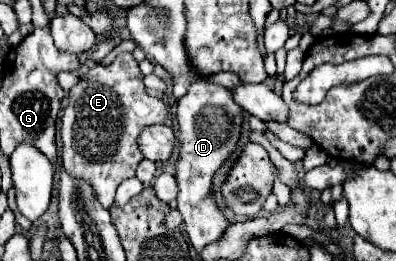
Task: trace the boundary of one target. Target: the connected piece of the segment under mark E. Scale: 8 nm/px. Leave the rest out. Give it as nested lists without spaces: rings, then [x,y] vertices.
[[[123,52],[111,64],[95,64],[89,68],[81,82],[71,90],[69,102],[63,110],[63,168],[69,176],[91,184],[95,198],[101,206],[109,208],[115,198],[117,186],[135,176],[137,164],[143,160],[143,152],[137,138],[145,126],[165,124],[169,118],[169,106],[147,94],[143,74],[133,54]]]

